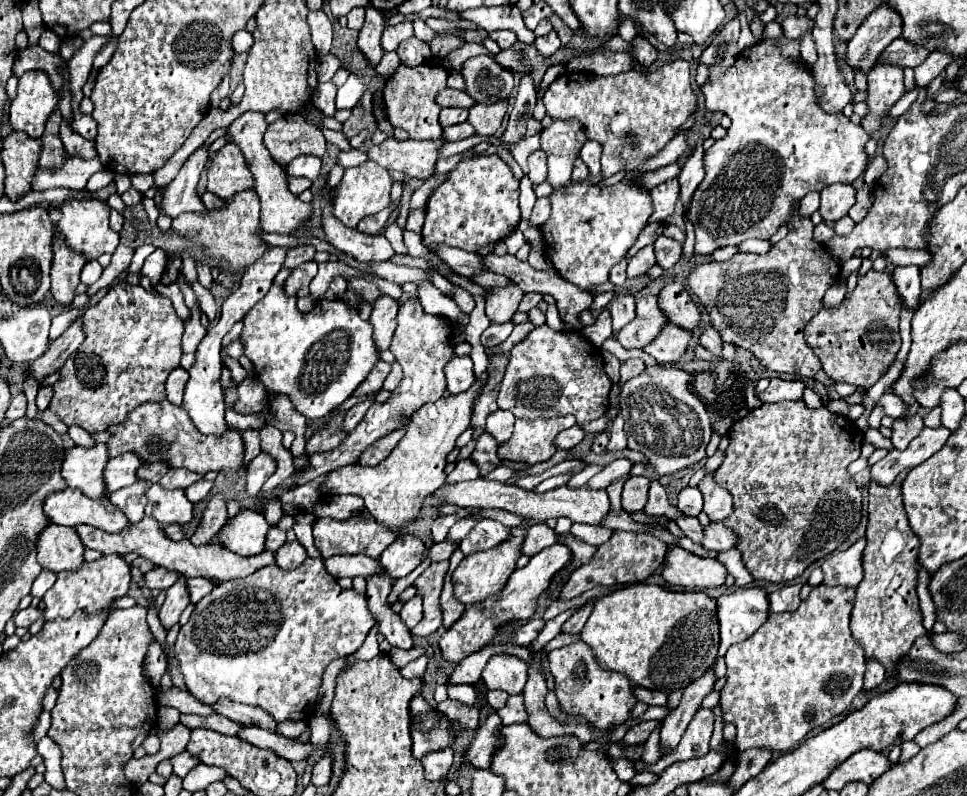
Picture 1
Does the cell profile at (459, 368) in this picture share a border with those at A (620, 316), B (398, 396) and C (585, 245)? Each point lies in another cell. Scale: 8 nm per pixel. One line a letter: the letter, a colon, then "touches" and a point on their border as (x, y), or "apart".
A: apart
B: touches (444, 373)
C: apart

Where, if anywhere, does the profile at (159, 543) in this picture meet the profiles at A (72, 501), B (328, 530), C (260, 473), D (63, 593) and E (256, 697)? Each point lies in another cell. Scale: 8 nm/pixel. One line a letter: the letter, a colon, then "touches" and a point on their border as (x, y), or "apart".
A: touches (102, 529)
B: apart
C: apart
D: touches (113, 553)
E: touches (246, 575)

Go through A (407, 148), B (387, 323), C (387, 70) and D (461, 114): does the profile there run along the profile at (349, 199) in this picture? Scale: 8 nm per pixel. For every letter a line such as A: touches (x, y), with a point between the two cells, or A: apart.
A: touches (379, 164)
B: apart
C: apart
D: apart

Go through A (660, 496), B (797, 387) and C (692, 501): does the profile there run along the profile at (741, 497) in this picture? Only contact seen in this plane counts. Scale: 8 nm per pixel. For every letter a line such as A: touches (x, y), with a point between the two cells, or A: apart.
A: apart
B: touches (781, 400)
C: apart

